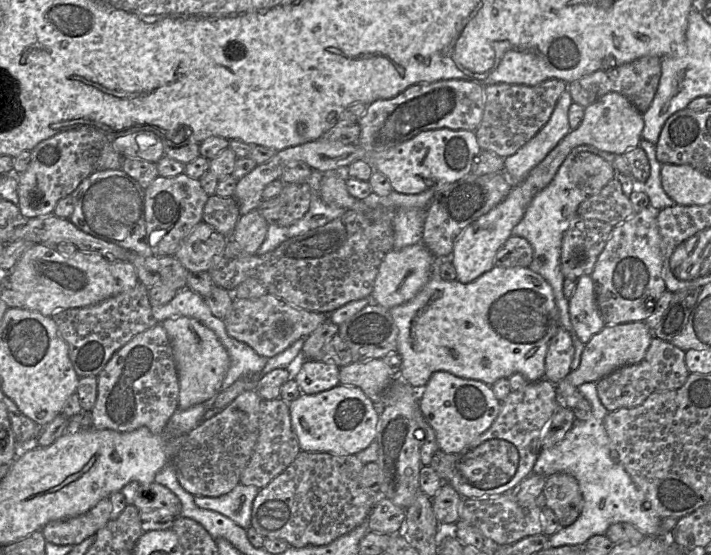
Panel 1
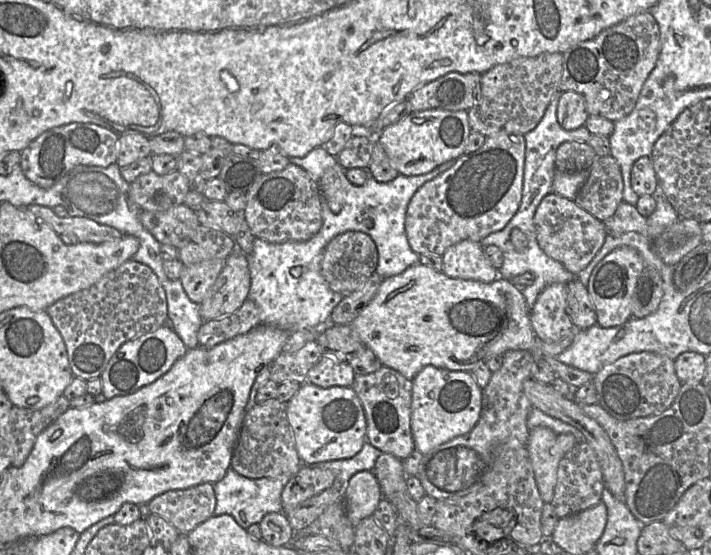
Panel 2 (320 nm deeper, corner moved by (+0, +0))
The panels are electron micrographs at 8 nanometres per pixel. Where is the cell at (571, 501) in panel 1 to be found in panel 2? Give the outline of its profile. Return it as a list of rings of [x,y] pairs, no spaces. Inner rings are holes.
[[[583,440],[566,452],[560,460],[551,504],[558,518],[562,519],[597,505],[602,501],[604,488],[603,475],[597,456],[591,446]]]

